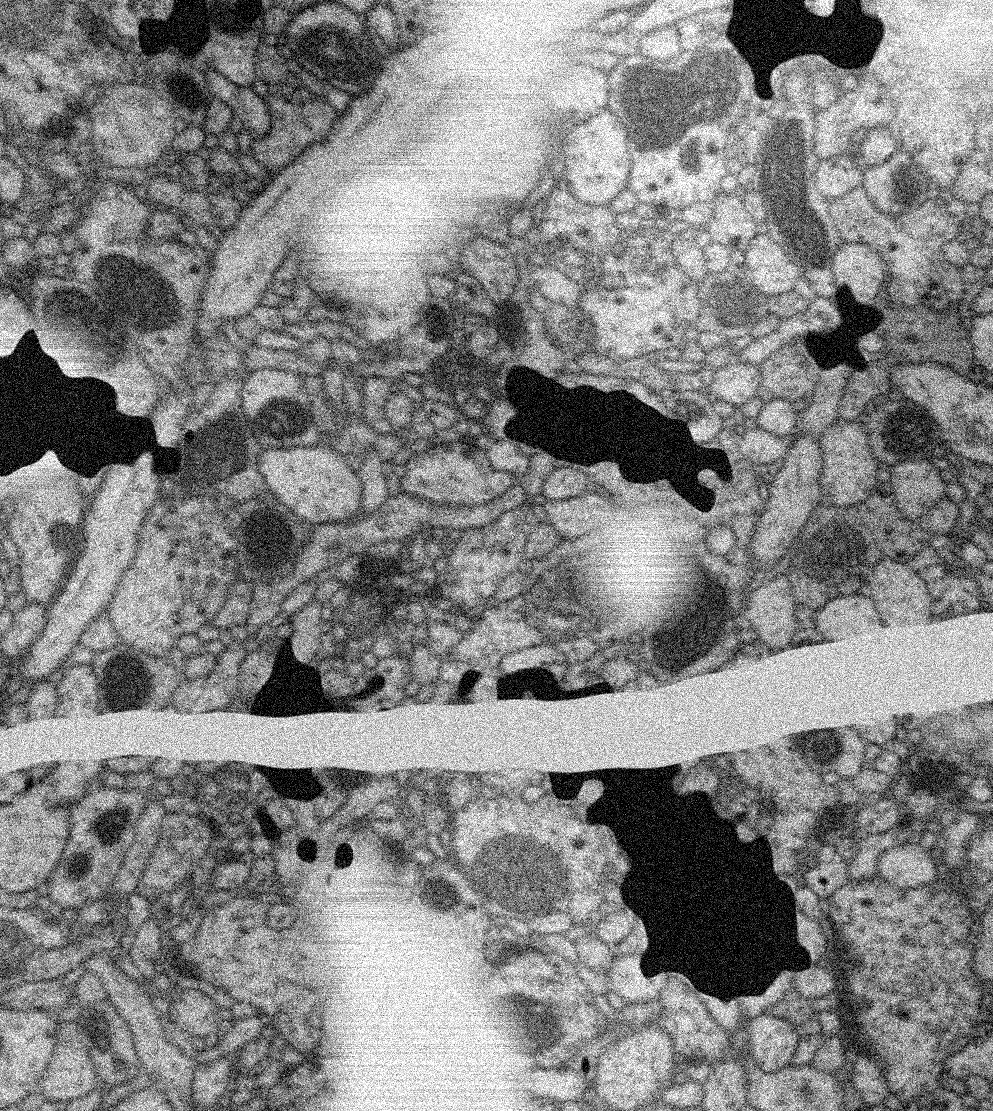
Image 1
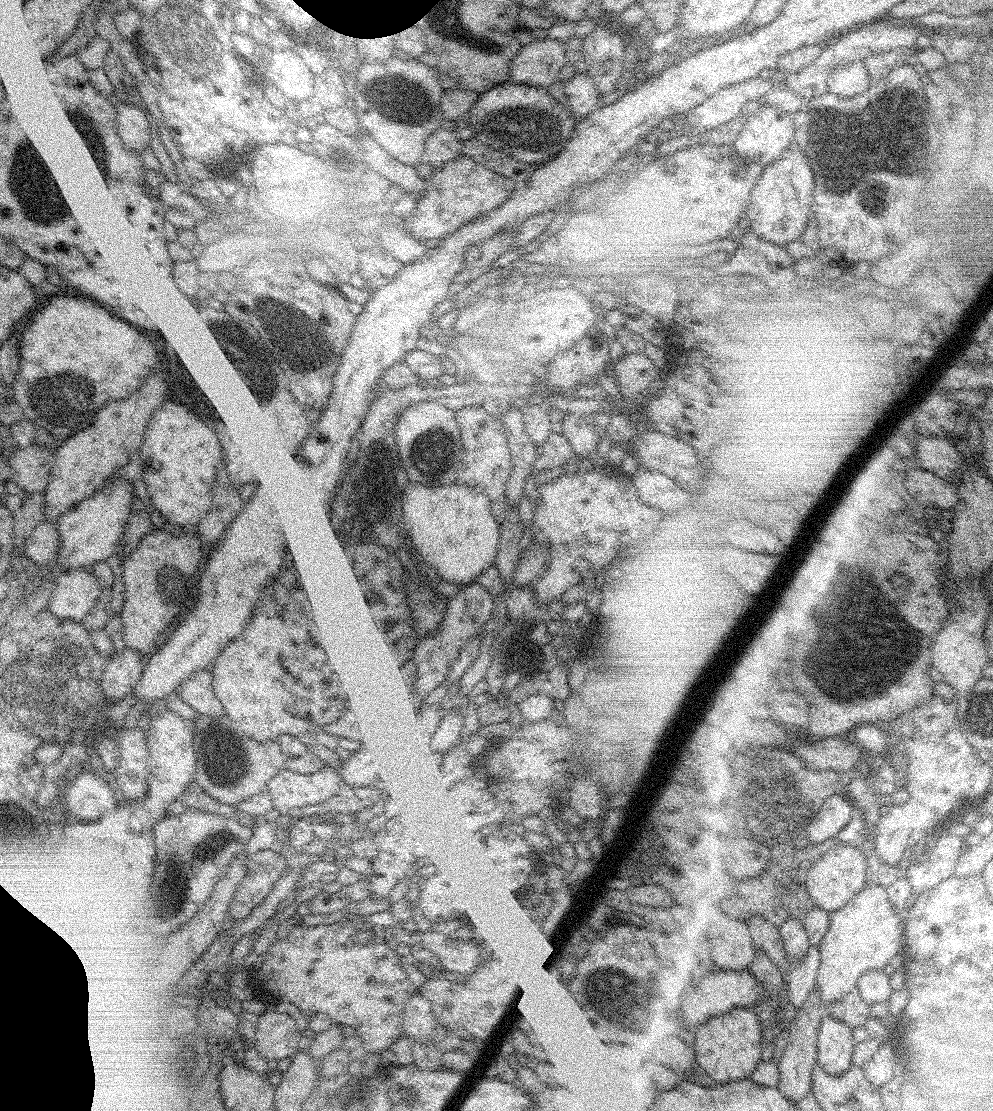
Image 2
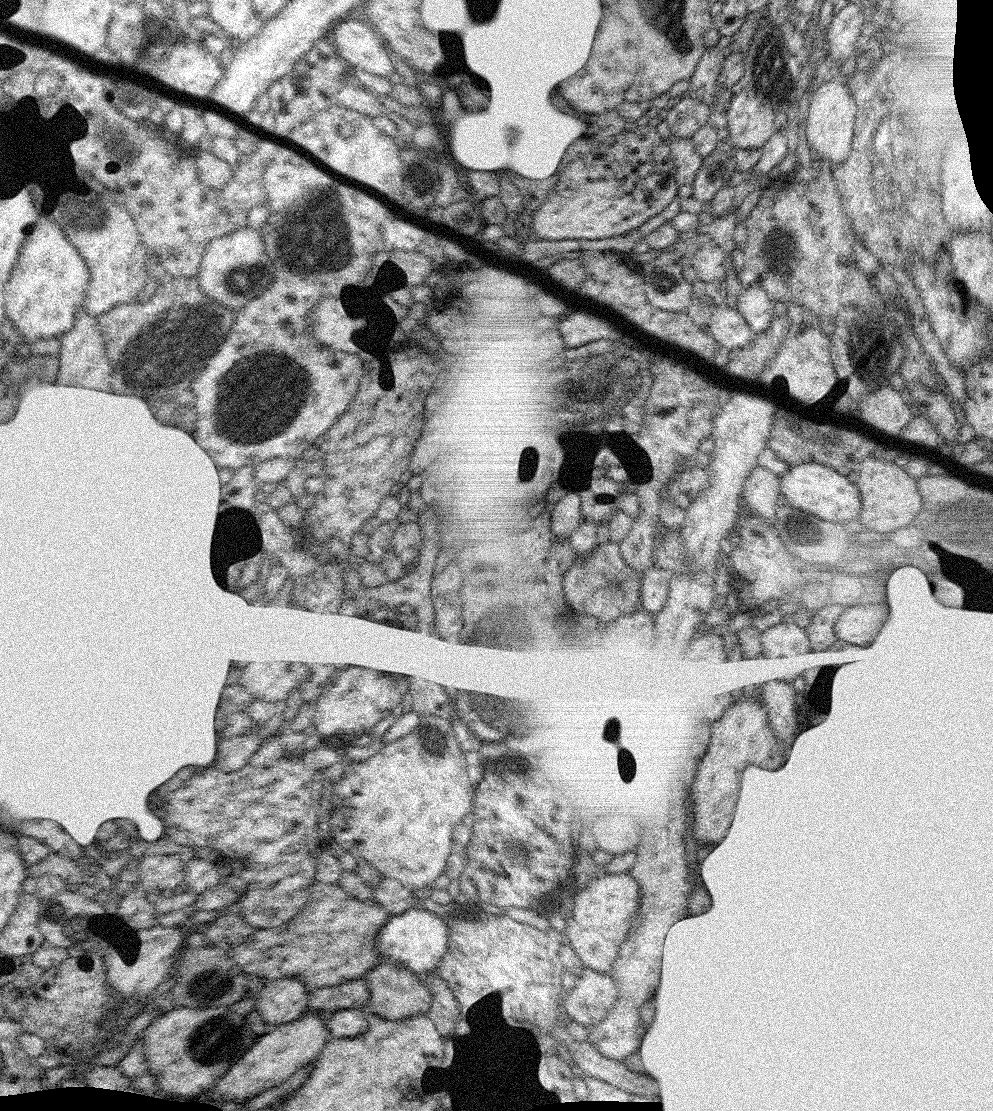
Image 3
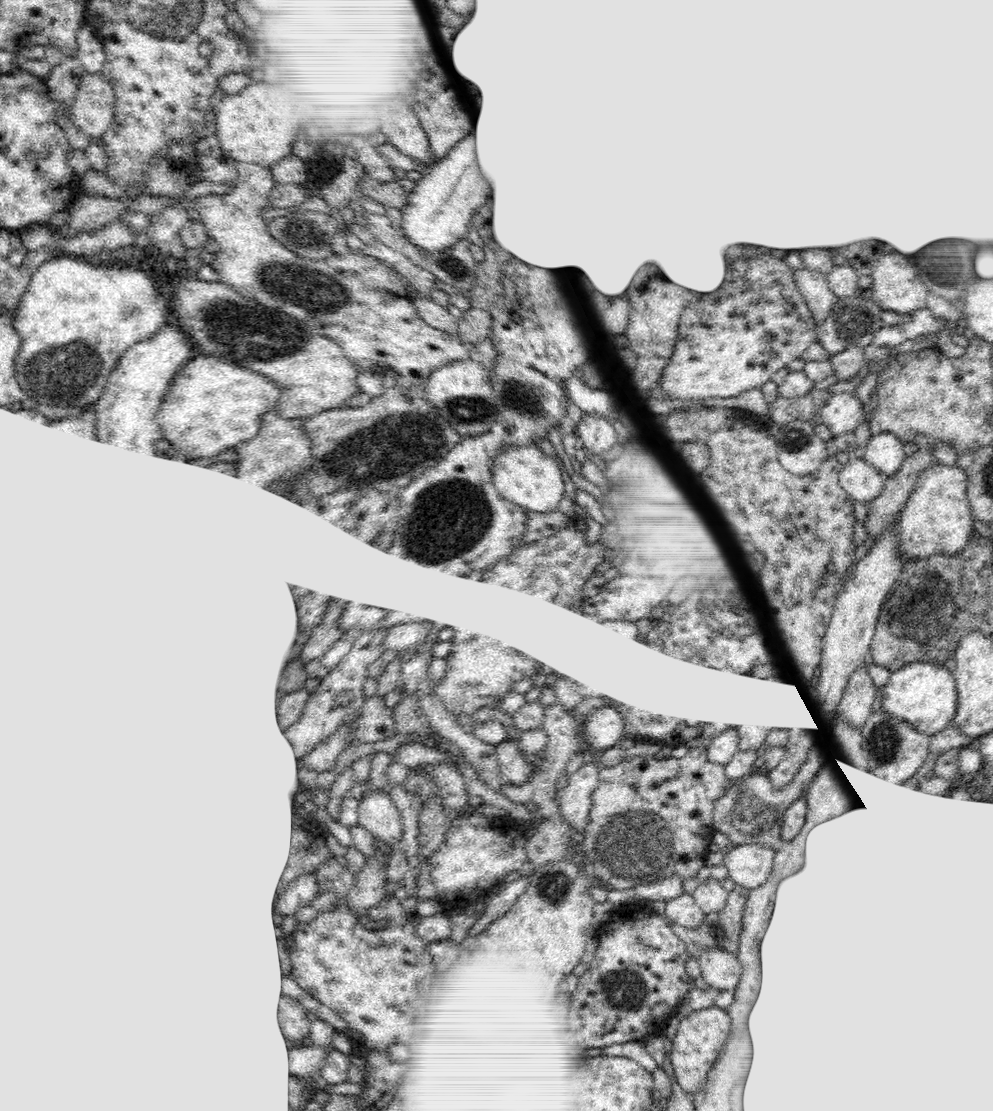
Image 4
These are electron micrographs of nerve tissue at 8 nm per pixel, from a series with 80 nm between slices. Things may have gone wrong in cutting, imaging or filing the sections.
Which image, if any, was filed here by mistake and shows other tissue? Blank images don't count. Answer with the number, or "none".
none

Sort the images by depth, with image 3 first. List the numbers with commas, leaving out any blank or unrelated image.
3, 4, 1, 2

